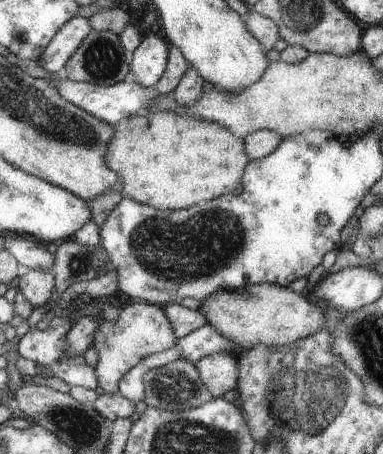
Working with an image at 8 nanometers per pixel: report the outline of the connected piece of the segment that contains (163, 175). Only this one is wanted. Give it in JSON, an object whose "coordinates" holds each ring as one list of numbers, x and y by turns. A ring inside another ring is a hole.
{"coordinates":[[157,109,147,116,129,117,125,129,115,130,106,153,106,164,121,179,122,196,163,211,187,209,223,194,241,193,240,181,250,160,245,151,244,139,233,137,231,131,221,127,219,122,197,119,173,110]]}

